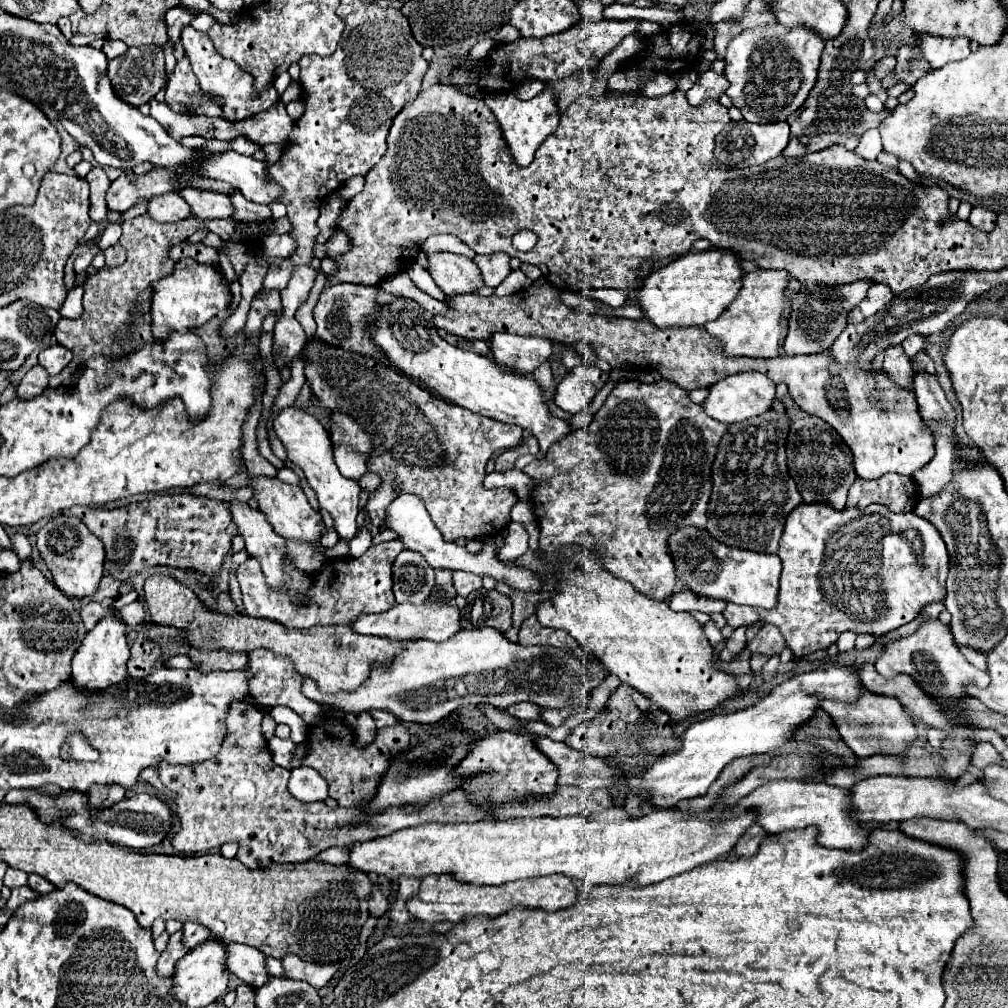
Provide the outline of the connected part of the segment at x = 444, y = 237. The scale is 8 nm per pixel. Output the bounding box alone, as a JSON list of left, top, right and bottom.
[423,234,476,260]

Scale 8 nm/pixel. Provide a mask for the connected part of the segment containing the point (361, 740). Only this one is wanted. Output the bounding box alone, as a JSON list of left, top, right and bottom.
[356,714,376,744]

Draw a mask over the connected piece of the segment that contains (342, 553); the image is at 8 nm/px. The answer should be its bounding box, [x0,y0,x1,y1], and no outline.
[322,542,348,560]

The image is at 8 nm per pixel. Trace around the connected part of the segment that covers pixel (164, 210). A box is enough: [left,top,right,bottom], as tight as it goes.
[148,192,192,222]

